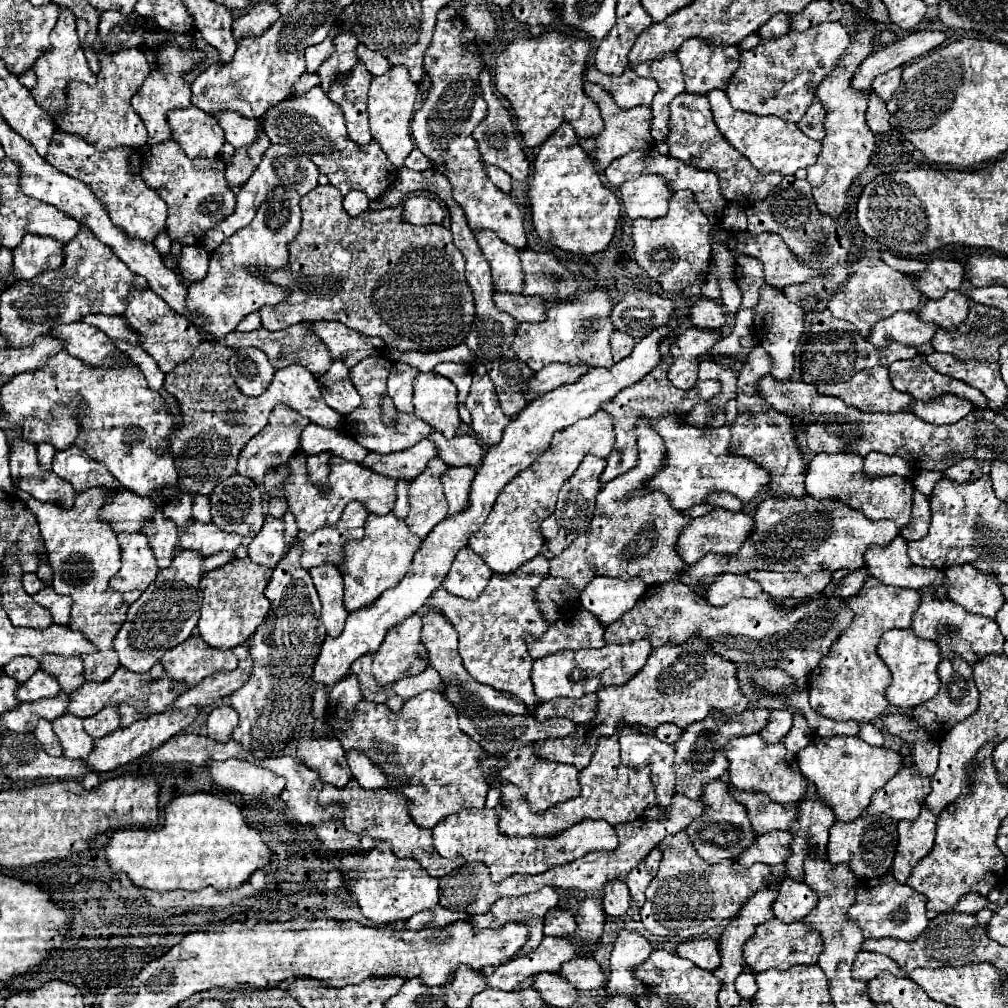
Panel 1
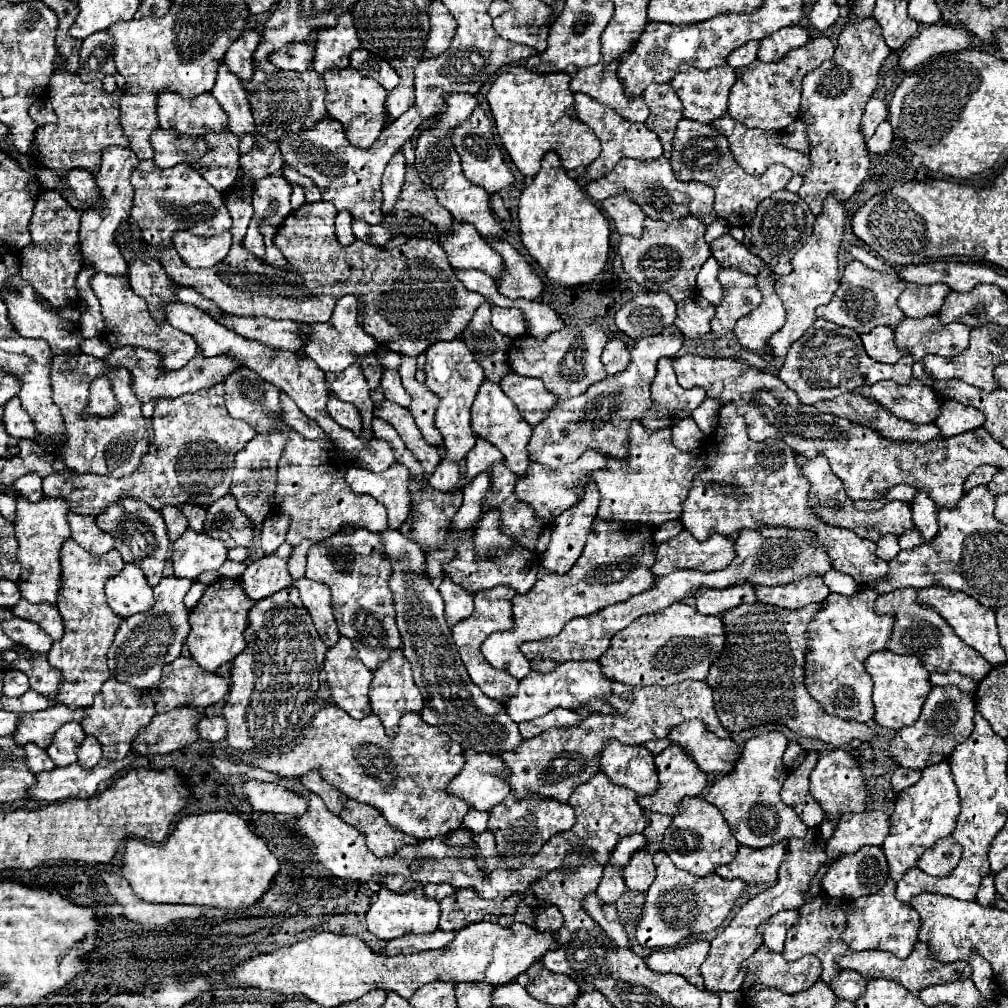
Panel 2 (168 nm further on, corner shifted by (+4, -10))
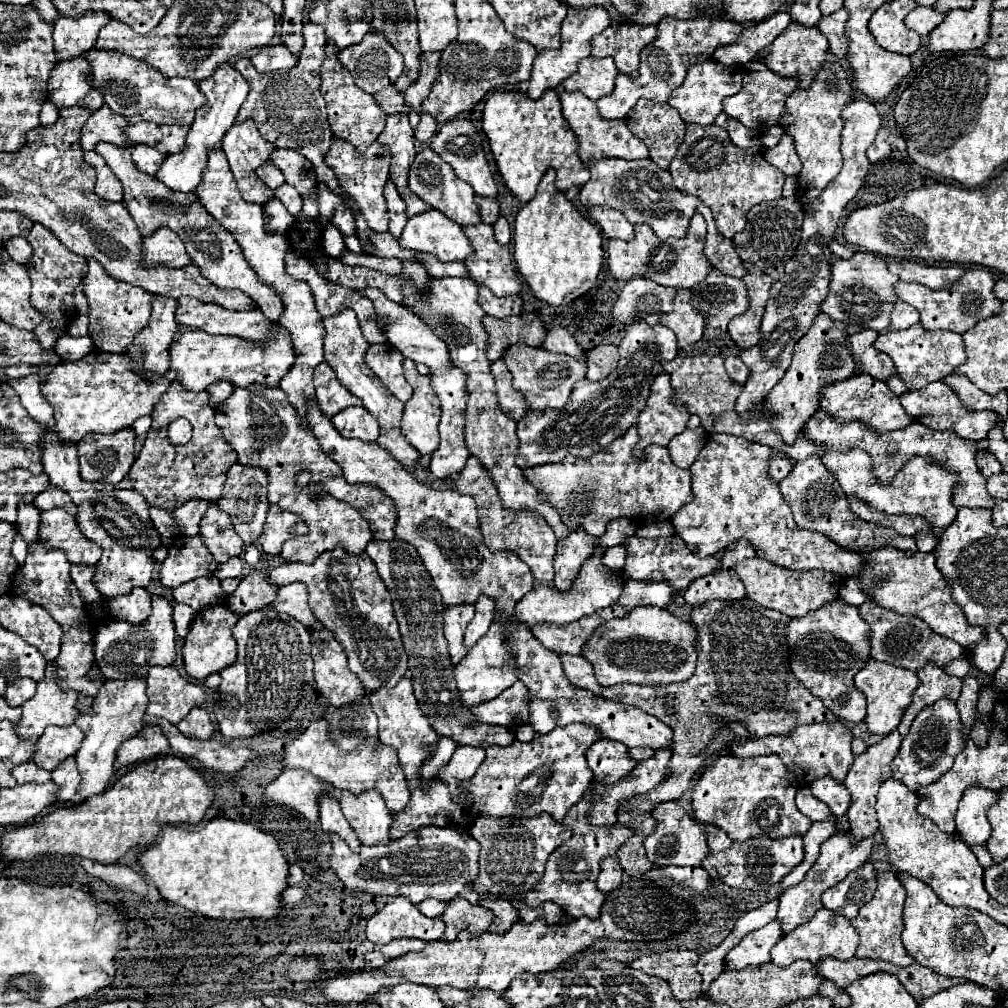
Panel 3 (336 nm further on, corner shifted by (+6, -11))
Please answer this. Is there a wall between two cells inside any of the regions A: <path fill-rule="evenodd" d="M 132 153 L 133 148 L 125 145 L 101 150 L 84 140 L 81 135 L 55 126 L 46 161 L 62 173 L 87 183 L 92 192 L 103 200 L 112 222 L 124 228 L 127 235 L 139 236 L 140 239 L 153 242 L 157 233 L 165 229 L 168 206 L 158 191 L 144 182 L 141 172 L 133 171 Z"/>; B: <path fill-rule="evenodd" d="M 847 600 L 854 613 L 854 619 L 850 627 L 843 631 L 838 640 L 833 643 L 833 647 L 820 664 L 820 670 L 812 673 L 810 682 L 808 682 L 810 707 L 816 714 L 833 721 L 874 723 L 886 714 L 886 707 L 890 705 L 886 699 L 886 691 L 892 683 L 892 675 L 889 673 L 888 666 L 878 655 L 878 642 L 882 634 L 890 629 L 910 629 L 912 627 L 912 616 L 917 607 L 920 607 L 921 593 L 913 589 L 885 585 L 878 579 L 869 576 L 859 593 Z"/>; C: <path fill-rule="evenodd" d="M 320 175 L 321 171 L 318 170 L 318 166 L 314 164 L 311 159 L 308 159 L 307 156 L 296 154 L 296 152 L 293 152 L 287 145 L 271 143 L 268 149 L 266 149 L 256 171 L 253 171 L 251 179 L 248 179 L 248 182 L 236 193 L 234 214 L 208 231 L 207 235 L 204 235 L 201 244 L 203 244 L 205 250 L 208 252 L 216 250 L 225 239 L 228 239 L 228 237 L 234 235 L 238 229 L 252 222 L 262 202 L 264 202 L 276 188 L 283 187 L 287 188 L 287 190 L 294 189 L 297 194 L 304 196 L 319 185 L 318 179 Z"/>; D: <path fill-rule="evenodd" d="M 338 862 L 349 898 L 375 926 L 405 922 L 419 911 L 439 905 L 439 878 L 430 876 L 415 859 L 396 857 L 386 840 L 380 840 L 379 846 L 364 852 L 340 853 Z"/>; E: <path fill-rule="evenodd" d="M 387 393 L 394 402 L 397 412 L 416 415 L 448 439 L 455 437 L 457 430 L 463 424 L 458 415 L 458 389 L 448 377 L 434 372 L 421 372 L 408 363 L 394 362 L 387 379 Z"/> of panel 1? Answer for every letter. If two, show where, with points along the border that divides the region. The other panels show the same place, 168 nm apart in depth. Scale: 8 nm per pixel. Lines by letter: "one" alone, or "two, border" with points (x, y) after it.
A: one
B: one
C: one
D: one
E: two, border (421, 372), (414, 379), (412, 395), (413, 414)

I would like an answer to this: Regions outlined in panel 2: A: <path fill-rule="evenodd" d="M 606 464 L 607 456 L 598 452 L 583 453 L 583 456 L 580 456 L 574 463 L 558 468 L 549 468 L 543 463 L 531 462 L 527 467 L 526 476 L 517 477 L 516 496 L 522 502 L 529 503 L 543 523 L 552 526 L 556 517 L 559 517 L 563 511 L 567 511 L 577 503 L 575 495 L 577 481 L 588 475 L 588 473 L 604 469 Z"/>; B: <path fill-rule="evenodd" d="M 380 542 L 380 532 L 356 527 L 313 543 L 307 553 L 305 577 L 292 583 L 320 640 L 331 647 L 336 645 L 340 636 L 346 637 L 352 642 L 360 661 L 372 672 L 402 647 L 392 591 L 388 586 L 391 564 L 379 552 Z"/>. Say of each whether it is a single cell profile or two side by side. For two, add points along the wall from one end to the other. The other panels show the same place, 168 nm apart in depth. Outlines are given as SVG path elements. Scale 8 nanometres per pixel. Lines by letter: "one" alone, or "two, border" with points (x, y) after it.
A: one
B: two, border (305, 578), (322, 583), (328, 588), (333, 619), (336, 623), (337, 632), (340, 635)

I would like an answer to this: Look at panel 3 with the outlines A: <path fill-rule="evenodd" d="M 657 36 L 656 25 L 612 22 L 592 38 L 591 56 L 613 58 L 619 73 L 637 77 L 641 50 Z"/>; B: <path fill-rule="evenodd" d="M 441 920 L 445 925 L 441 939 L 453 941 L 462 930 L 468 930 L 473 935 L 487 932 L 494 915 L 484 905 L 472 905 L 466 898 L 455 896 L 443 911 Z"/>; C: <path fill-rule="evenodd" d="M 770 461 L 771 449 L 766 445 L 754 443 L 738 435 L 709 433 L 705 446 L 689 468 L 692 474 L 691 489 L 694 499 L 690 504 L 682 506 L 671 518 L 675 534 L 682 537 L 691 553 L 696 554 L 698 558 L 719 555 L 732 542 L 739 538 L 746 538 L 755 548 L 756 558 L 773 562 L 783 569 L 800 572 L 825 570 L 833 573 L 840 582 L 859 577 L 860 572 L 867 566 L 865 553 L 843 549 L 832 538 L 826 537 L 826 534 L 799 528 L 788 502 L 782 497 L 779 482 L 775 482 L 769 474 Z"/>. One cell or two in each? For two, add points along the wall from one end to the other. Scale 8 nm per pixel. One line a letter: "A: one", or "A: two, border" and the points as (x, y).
A: one
B: one
C: one

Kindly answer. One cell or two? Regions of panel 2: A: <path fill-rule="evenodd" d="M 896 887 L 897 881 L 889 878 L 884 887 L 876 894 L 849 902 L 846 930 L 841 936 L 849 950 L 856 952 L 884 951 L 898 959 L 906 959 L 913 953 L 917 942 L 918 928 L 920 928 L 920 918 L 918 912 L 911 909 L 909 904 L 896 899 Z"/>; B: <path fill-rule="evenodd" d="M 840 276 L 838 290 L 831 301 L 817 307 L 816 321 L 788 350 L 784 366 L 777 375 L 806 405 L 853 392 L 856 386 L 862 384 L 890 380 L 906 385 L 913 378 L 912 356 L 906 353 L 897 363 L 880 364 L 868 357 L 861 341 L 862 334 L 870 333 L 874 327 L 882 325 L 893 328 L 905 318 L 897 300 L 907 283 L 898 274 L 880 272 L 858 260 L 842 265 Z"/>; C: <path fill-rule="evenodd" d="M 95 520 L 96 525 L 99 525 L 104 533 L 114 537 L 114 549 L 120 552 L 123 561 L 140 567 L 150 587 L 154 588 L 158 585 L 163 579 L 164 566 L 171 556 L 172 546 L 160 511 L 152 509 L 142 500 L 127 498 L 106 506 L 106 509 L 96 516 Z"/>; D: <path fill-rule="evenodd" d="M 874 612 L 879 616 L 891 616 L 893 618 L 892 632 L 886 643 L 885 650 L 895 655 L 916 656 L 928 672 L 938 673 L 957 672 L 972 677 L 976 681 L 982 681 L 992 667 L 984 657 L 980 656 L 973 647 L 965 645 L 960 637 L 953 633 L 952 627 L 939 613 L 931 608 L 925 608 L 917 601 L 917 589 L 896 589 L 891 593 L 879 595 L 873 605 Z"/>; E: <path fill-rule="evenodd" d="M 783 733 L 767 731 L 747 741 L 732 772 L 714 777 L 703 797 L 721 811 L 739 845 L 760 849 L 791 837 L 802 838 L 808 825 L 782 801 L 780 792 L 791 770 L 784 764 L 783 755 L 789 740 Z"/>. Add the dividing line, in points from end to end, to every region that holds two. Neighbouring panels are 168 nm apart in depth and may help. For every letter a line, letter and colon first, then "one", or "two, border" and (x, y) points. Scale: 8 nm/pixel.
A: one
B: two, border (817, 317), (820, 316), (841, 326), (849, 326), (860, 336)
C: one
D: one
E: one

